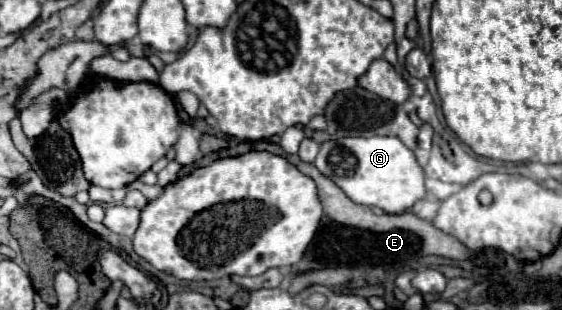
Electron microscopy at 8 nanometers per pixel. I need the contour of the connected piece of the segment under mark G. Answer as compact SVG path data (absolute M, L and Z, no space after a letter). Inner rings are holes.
M343 137L321 143L315 167L335 181L345 195L367 207L379 207L385 213L403 213L415 201L425 197L425 175L411 149L395 137Z

